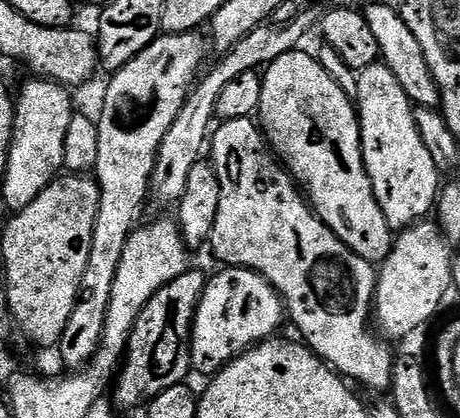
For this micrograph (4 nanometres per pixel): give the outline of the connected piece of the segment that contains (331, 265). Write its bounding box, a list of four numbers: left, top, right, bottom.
[211,118,395,391]

